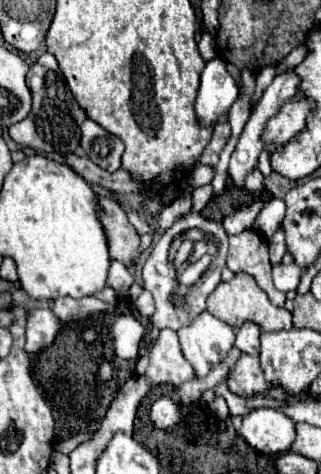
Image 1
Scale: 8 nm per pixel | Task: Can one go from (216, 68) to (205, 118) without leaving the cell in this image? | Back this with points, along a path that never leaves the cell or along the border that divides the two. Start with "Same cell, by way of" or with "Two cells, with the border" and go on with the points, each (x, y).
Same cell, by way of (208, 81)

